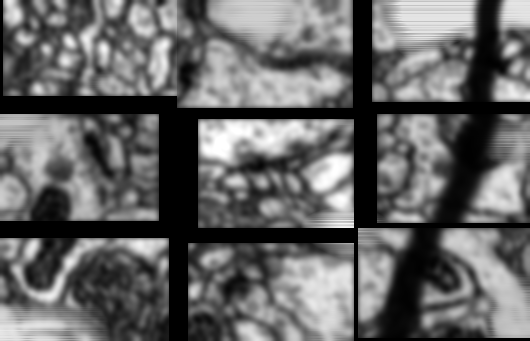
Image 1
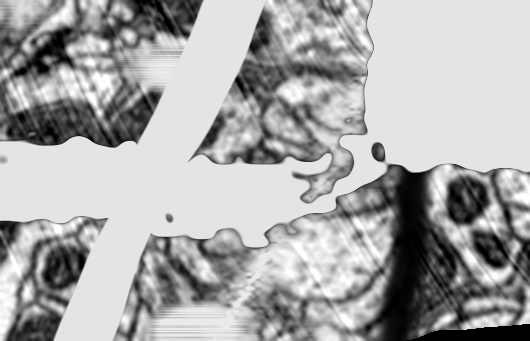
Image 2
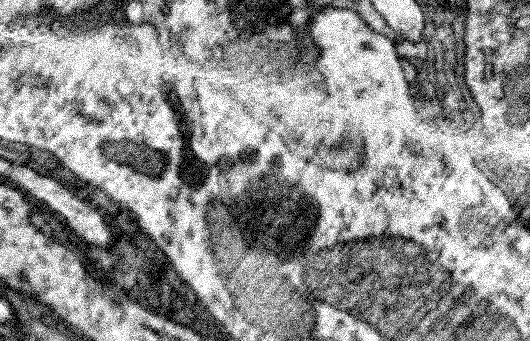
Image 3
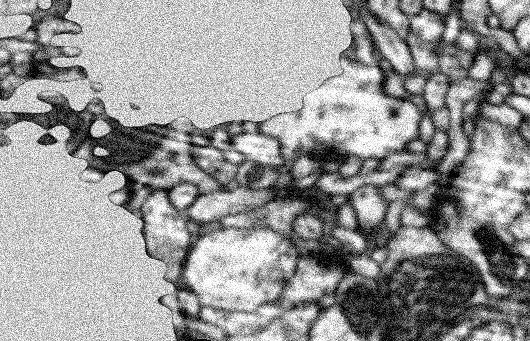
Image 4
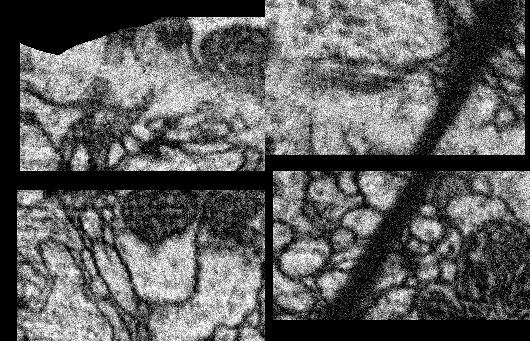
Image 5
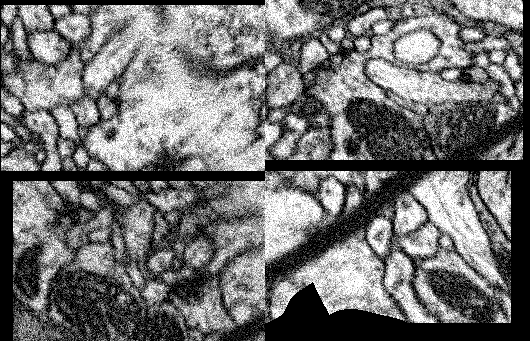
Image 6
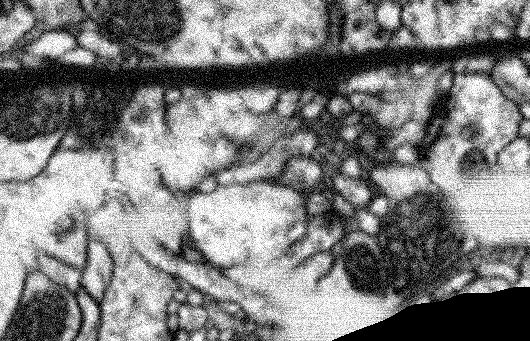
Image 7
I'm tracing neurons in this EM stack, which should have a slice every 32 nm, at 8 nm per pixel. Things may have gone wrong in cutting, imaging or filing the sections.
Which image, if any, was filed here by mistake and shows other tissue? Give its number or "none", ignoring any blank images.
3

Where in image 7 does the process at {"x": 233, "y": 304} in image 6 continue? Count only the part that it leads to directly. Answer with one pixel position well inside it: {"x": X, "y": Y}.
{"x": 250, "y": 228}

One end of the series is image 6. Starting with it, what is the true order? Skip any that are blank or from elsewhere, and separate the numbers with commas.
6, 4, 7, 1, 5, 2

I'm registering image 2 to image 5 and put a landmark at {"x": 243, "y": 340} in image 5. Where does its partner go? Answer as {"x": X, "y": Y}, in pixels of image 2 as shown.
{"x": 151, "y": 264}

